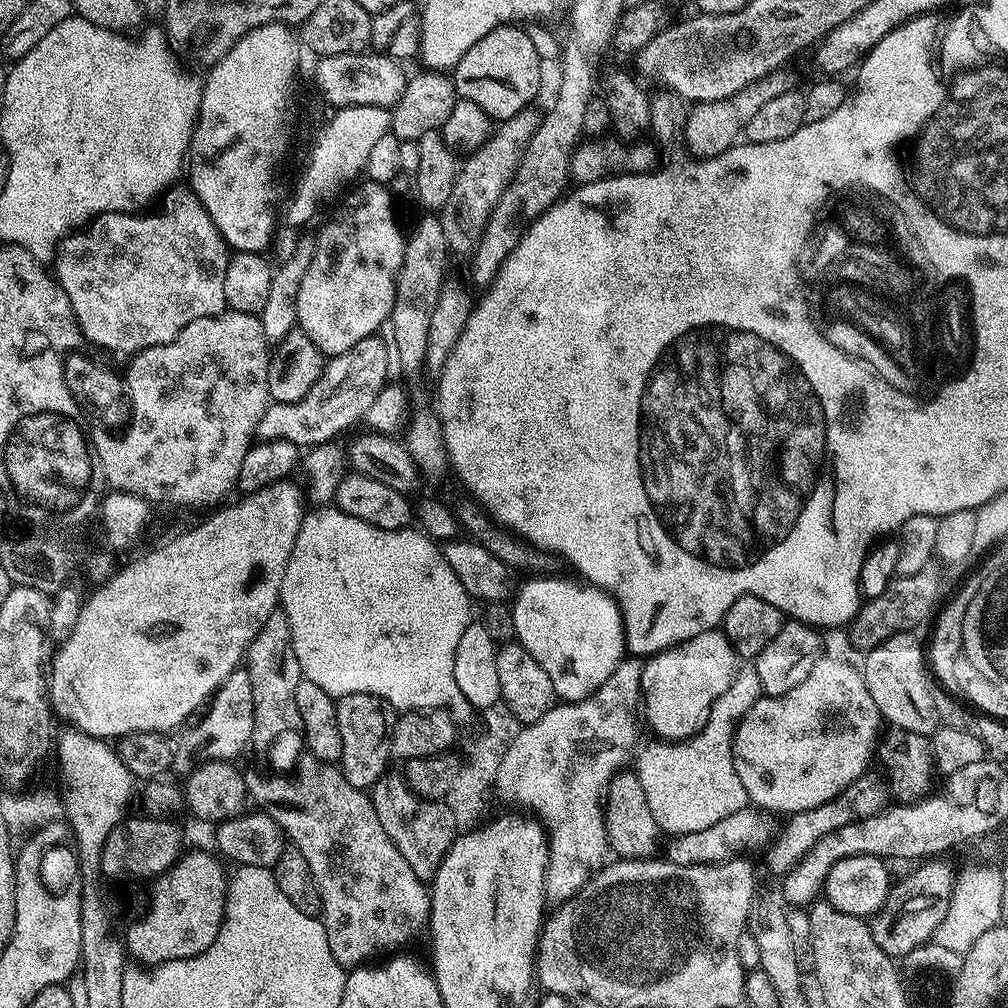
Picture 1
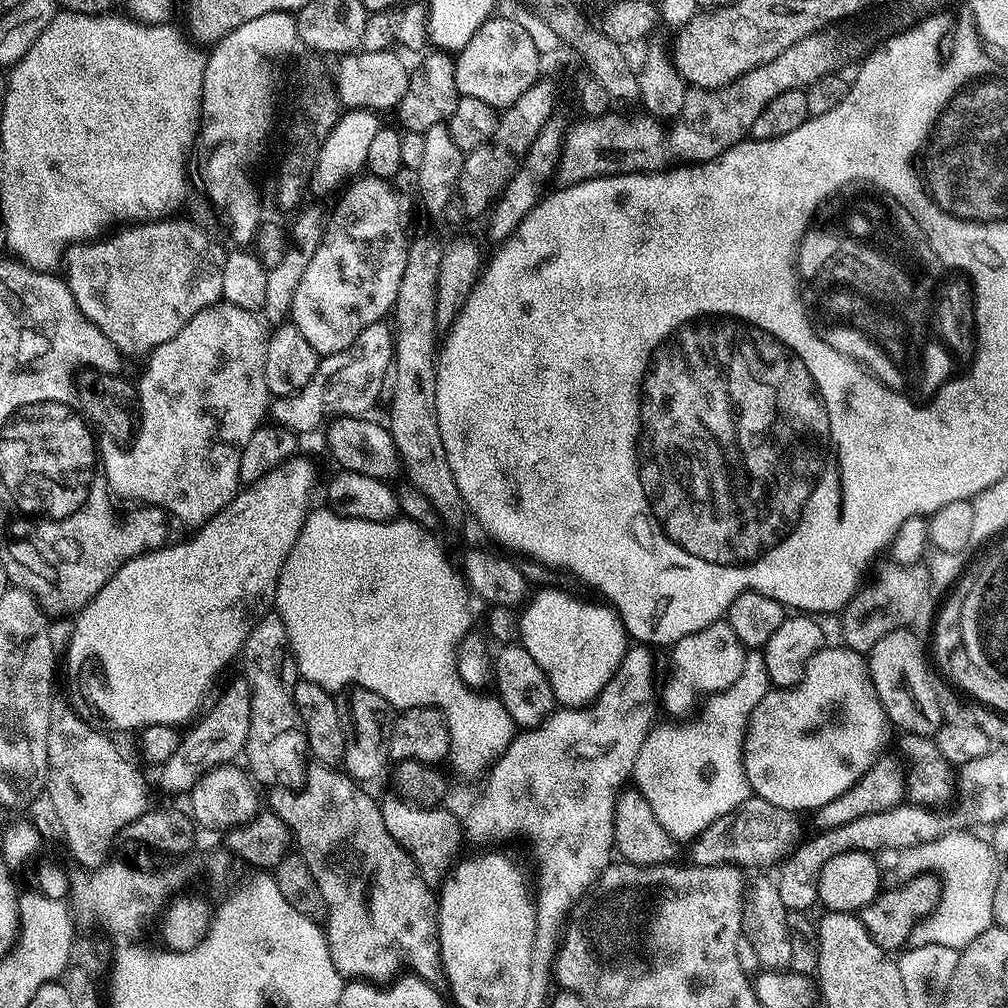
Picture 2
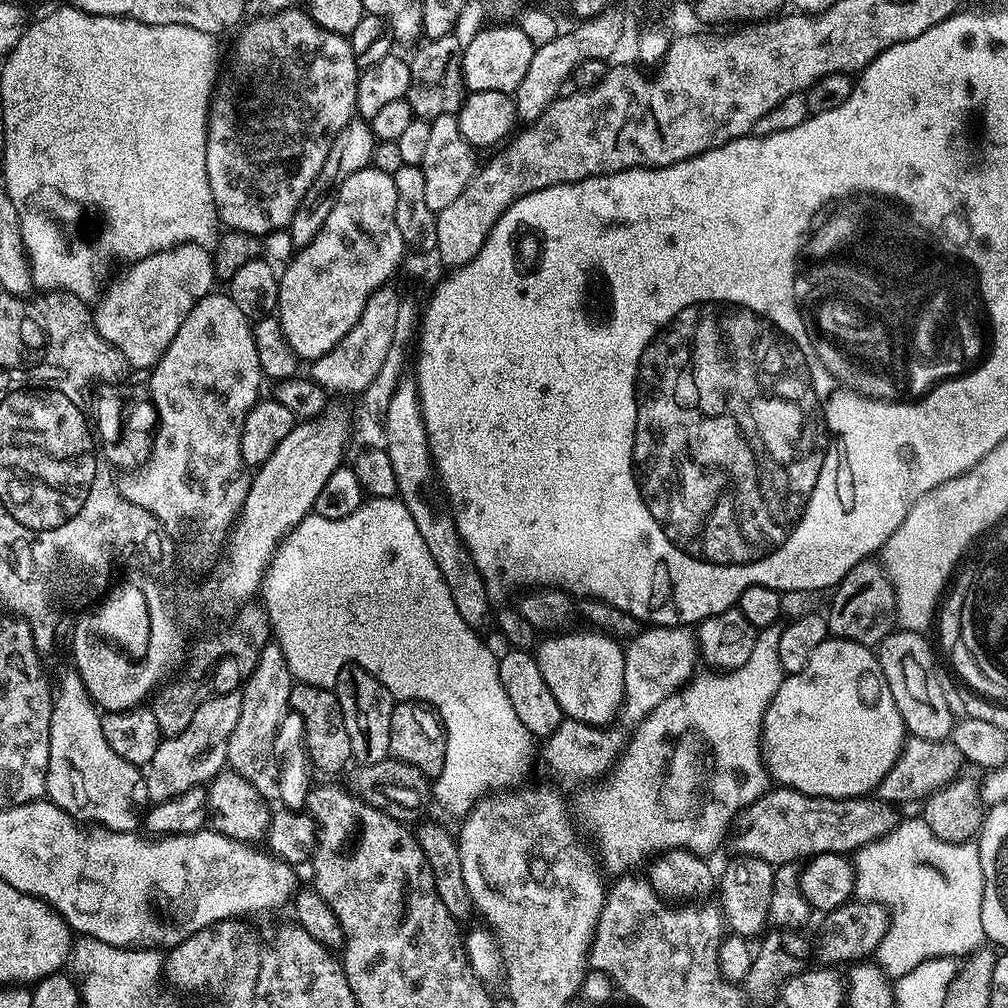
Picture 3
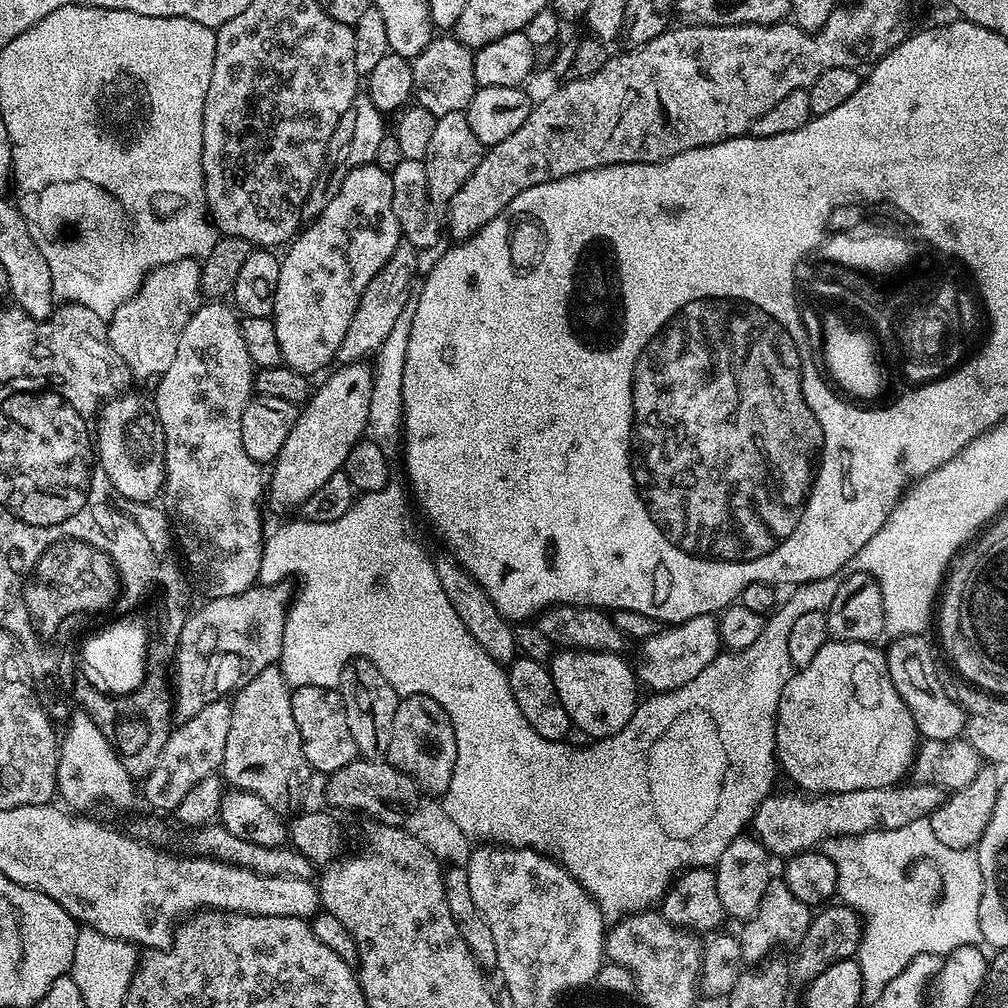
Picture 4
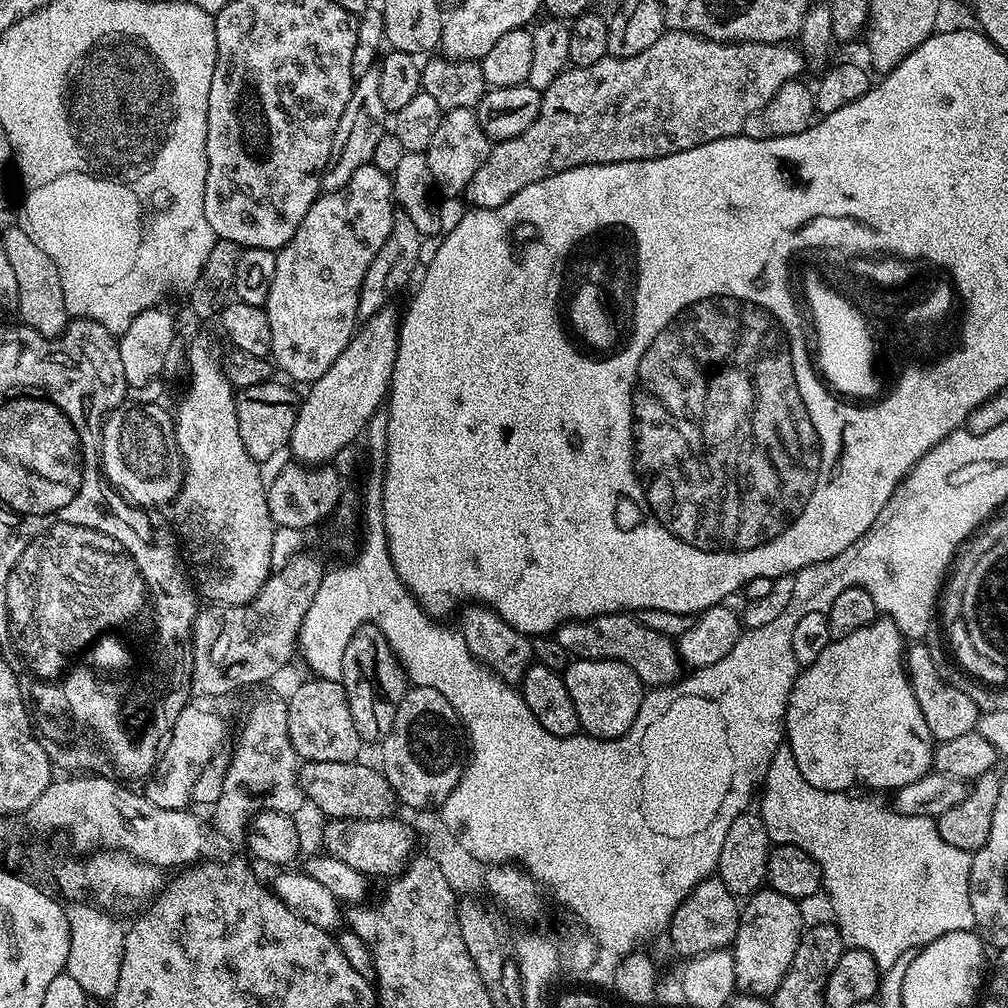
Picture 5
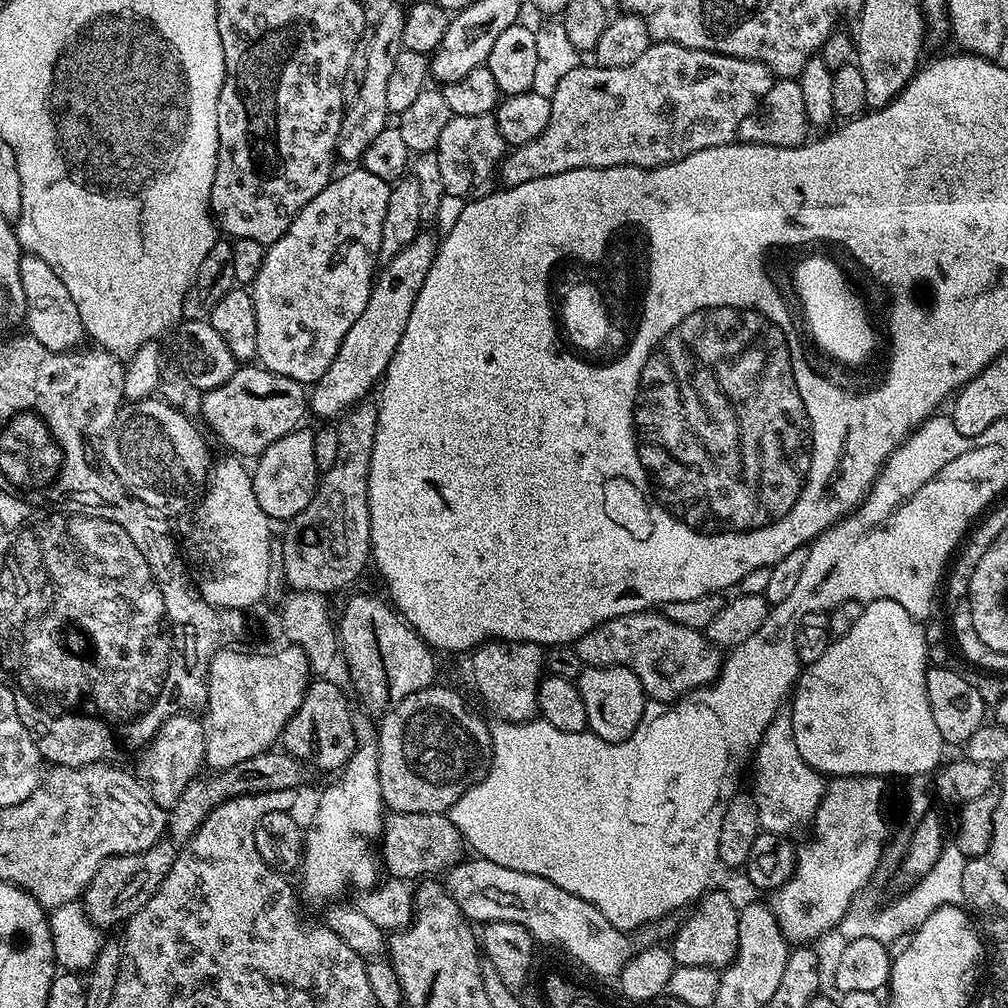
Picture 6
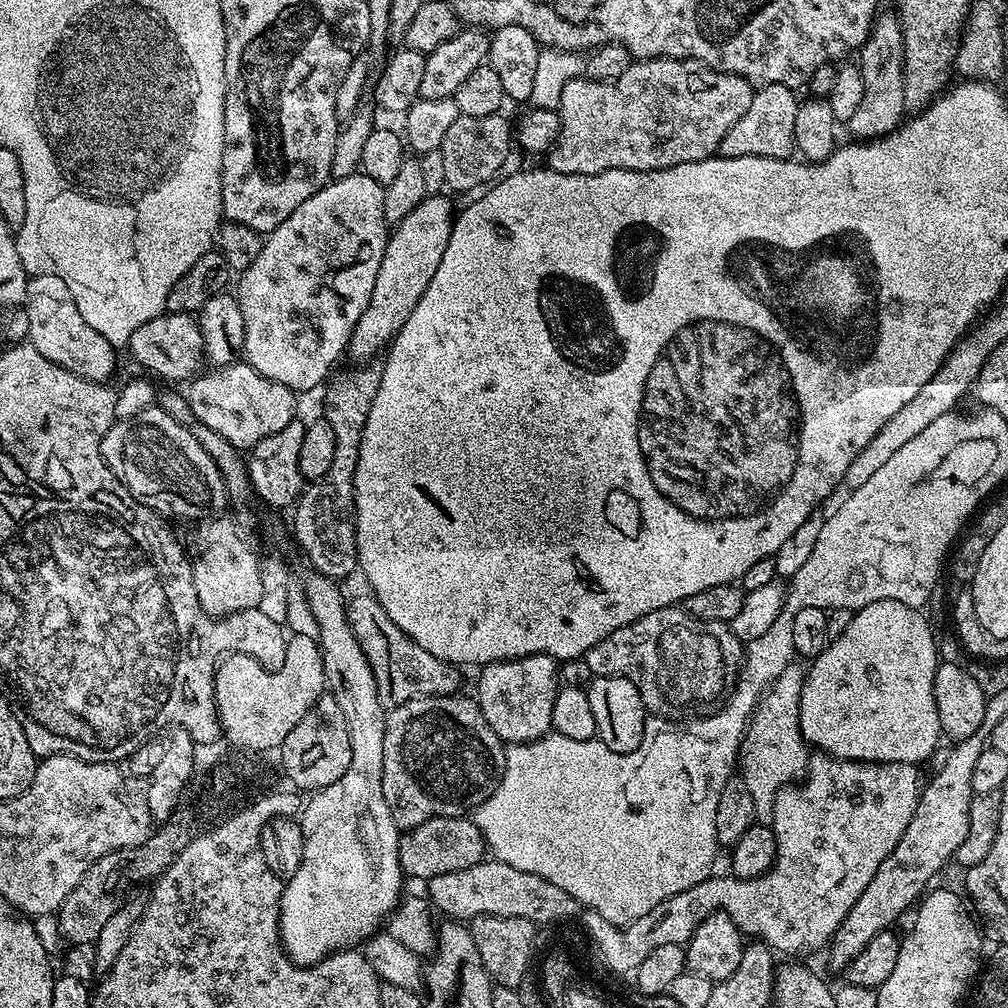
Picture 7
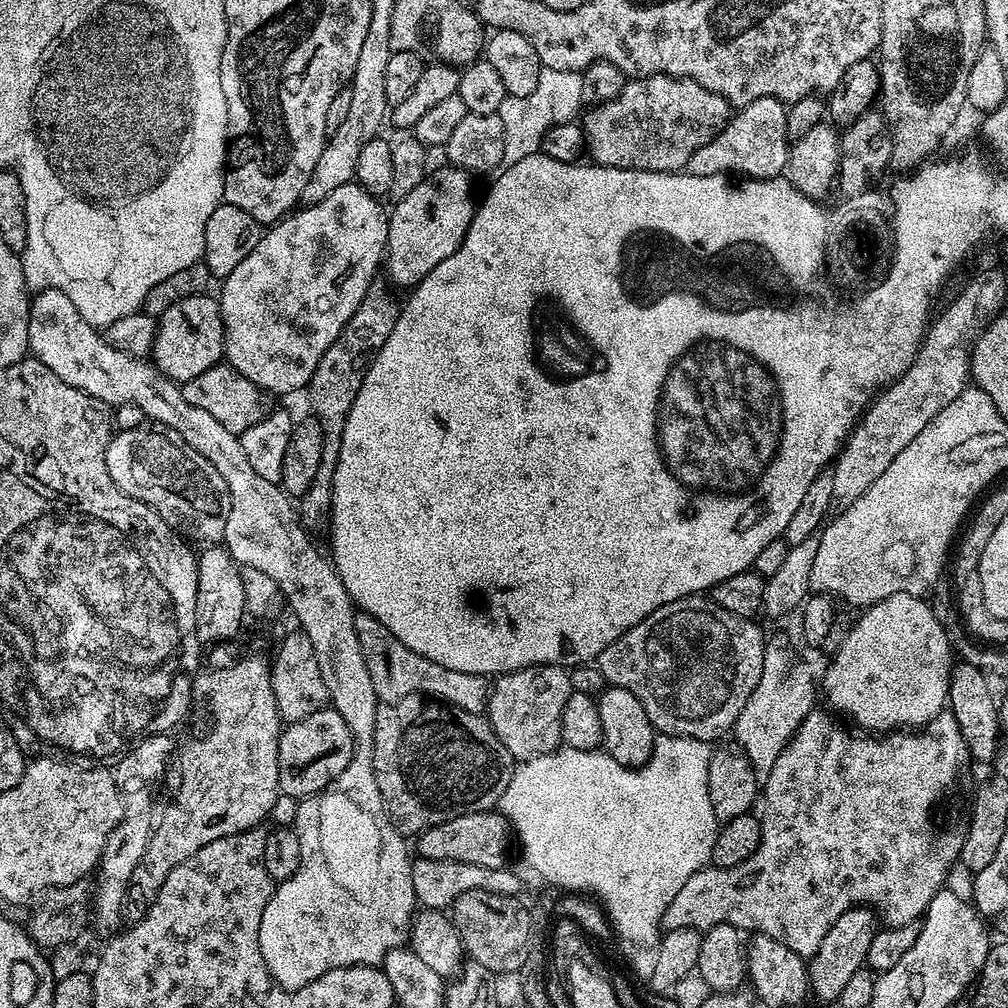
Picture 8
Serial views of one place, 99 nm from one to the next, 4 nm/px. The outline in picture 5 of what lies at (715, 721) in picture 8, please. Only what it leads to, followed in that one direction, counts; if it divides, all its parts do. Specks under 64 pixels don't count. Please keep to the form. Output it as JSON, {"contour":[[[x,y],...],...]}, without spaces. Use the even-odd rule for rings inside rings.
{"contour":[[[610,612],[607,616],[592,616],[589,620],[569,620],[563,625],[559,639],[569,657],[577,660],[617,660],[630,666],[630,670],[634,670],[646,686],[675,684],[682,676],[682,661],[673,637],[642,626],[639,619],[628,614]]]}

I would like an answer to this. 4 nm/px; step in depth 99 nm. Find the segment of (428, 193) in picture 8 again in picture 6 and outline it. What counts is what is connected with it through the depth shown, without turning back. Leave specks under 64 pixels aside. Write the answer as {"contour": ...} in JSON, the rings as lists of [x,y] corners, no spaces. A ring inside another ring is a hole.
{"contour":[[[421,230],[393,260],[387,261],[379,269],[372,285],[372,293],[366,302],[366,310],[358,314],[354,326],[346,330],[346,338],[342,338],[342,346],[338,346],[338,354],[334,354],[334,362],[330,362],[330,370],[322,374],[310,392],[310,412],[316,416],[333,416],[339,418],[348,409],[359,404],[384,379],[384,372],[390,366],[390,358],[394,358],[394,350],[398,350],[398,342],[402,342],[402,334],[406,331],[406,322],[410,322],[410,310],[414,310],[414,302],[418,302],[418,290],[422,290],[422,282],[426,282],[426,274],[436,257],[437,237],[432,237],[427,230]]]}

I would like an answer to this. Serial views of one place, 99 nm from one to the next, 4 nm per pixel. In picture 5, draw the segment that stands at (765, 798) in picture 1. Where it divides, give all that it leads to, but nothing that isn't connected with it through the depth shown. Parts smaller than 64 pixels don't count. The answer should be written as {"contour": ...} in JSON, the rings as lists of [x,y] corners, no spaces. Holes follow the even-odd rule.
{"contour":[[[877,618],[864,628],[856,629],[840,640],[833,640],[818,654],[818,662],[807,665],[797,675],[788,695],[788,708],[784,711],[784,730],[786,747],[794,754],[794,762],[798,762],[798,770],[802,770],[802,778],[810,782],[818,790],[827,792],[848,792],[855,784],[861,784],[861,789],[889,788],[895,790],[922,778],[934,764],[934,741],[930,734],[930,726],[926,726],[926,718],[922,718],[922,710],[918,706],[918,698],[914,698],[914,690],[908,681],[906,671],[906,637],[898,630],[898,626],[887,618]]]}

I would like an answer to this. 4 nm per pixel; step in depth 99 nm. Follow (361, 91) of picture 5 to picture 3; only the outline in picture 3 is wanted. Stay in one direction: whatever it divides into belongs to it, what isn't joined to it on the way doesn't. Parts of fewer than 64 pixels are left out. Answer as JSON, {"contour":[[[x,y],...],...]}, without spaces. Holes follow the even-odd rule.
{"contour":[[[353,118],[340,131],[338,138],[334,138],[330,146],[330,154],[322,165],[322,170],[318,170],[318,178],[314,178],[310,190],[302,194],[302,202],[298,202],[298,210],[294,210],[294,218],[288,223],[286,235],[292,239],[293,249],[299,250],[307,247],[310,242],[314,242],[318,230],[326,226],[326,218],[330,218],[330,210],[334,210],[338,190],[342,190],[342,182],[346,182],[350,174],[371,165],[372,152],[378,143],[377,137],[372,137],[372,127],[373,125],[363,118]]]}

